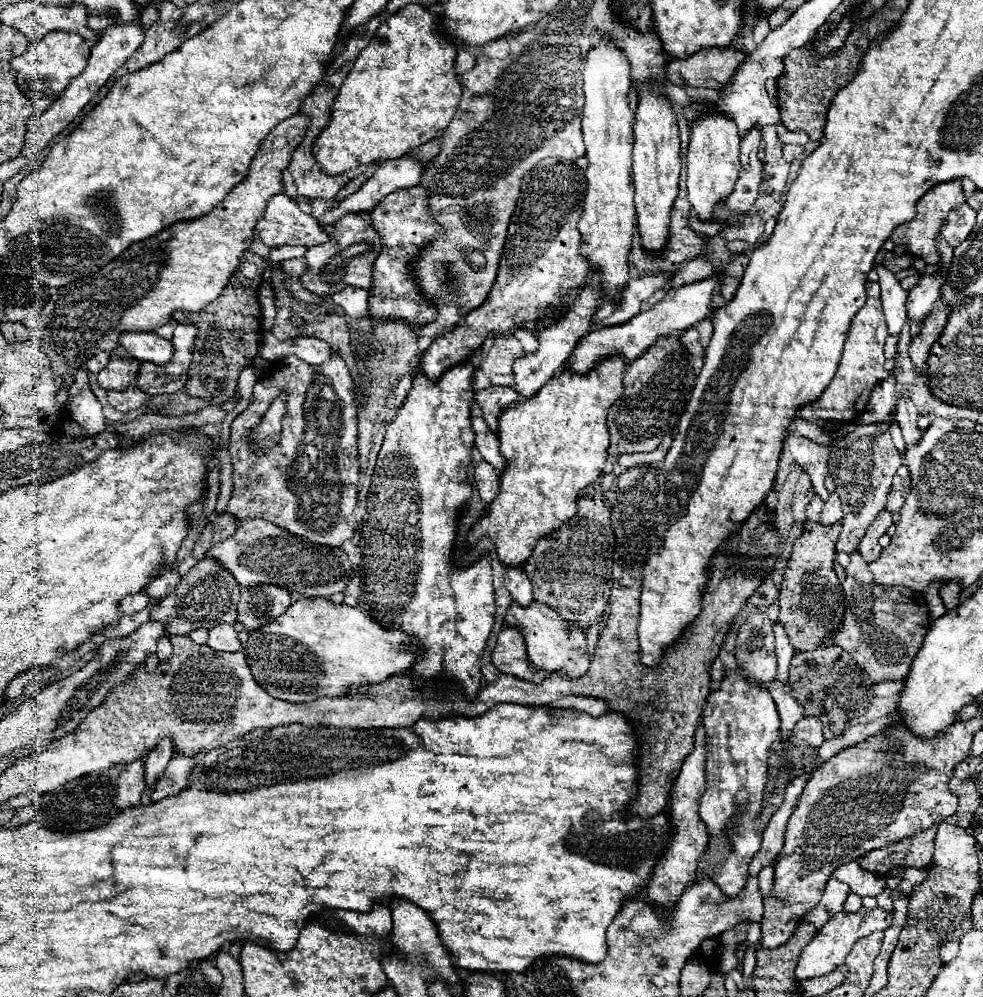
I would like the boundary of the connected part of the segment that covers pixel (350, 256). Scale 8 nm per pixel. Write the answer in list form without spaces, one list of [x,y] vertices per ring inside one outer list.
[[[348,213],[348,215],[344,215],[340,221],[336,221],[332,225],[332,229],[330,229],[328,235],[330,235],[330,239],[326,243],[316,245],[316,247],[310,247],[306,251],[308,271],[302,275],[304,287],[308,291],[316,293],[316,295],[334,295],[334,293],[340,293],[344,289],[344,285],[370,289],[370,285],[372,285],[372,265],[374,265],[374,259],[382,251],[382,239],[380,239],[380,233],[376,231],[376,227],[372,225],[372,221],[370,219],[364,219],[360,213]]]

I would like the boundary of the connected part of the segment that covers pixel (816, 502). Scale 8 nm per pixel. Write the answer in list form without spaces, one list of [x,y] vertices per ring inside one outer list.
[[[814,497],[806,509],[806,515],[808,515],[808,521],[816,521],[820,523],[820,513],[822,513],[822,499],[820,497]]]

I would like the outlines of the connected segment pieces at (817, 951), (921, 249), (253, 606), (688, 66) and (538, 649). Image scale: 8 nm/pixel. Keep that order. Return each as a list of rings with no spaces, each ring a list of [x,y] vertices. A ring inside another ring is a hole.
[[[862,907],[858,913],[840,911],[838,915],[832,917],[832,921],[828,921],[814,935],[814,939],[802,951],[798,967],[796,967],[796,979],[804,981],[804,979],[810,979],[810,977],[816,977],[816,975],[828,975],[838,965],[844,963],[844,957],[848,955],[848,951],[852,949],[852,945],[858,939],[862,939],[862,937],[866,937],[866,935],[870,935],[874,931],[884,931],[884,929],[890,927],[890,923],[892,923],[892,917],[888,917],[888,913],[884,913],[880,907],[874,907],[874,909],[864,909]]]
[[[952,179],[952,181],[946,181],[946,183],[940,183],[940,185],[934,185],[928,193],[924,193],[924,197],[918,201],[916,205],[916,217],[900,227],[894,229],[892,233],[892,243],[894,245],[900,245],[904,247],[908,253],[920,257],[926,265],[938,265],[942,261],[940,257],[940,251],[938,251],[938,233],[940,233],[940,227],[946,219],[946,215],[950,213],[950,209],[958,207],[960,203],[964,203],[966,197],[964,197],[964,189],[962,189],[962,181],[960,179]]]
[[[254,585],[240,591],[238,601],[238,631],[252,633],[290,607],[290,593],[278,585]]]
[[[704,49],[686,59],[672,59],[666,65],[666,77],[680,87],[702,87],[721,91],[732,73],[744,61],[744,55],[734,49]]]
[[[536,601],[528,609],[514,603],[506,613],[506,623],[522,633],[526,641],[528,663],[532,665],[532,669],[544,669],[550,673],[560,671],[570,679],[580,679],[588,671],[590,655],[586,651],[586,637],[582,629],[578,625],[572,625],[570,621],[564,621],[554,609],[548,609],[546,605]]]

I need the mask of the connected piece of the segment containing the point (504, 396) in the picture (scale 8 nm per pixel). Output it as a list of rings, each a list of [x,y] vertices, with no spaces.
[[[488,387],[486,391],[480,391],[474,395],[476,403],[482,409],[482,415],[488,423],[488,427],[496,433],[498,431],[498,419],[500,413],[506,411],[506,407],[514,405],[518,395],[514,393],[512,387]]]

